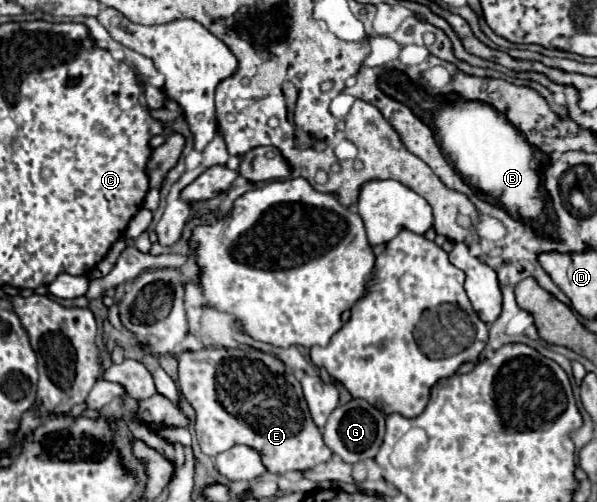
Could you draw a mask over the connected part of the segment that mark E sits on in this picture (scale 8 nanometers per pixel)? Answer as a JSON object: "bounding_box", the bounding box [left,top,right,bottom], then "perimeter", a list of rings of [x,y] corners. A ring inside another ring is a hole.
{"bounding_box":[177,348,333,474],"perimeter":[[[201,348],[187,350],[179,356],[179,376],[177,384],[185,400],[195,410],[195,434],[199,446],[207,456],[217,456],[219,452],[229,450],[231,446],[243,444],[261,454],[261,462],[273,474],[285,472],[305,472],[315,468],[321,462],[327,462],[333,454],[325,446],[319,428],[309,416],[307,402],[301,392],[301,382],[287,374],[287,366],[277,354],[261,350],[241,350],[241,348]]]}

